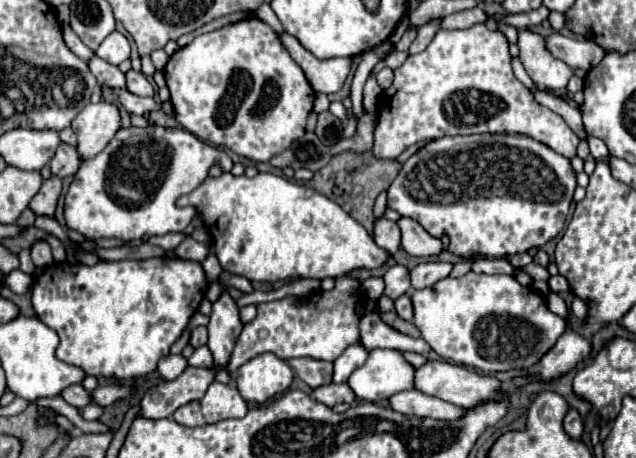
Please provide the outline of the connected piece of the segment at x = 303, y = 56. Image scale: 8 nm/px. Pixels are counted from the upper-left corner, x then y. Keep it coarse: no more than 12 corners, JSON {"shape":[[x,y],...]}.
{"shape":[[299,40],[281,44],[305,72],[315,92],[341,90],[351,58],[317,60]]}

